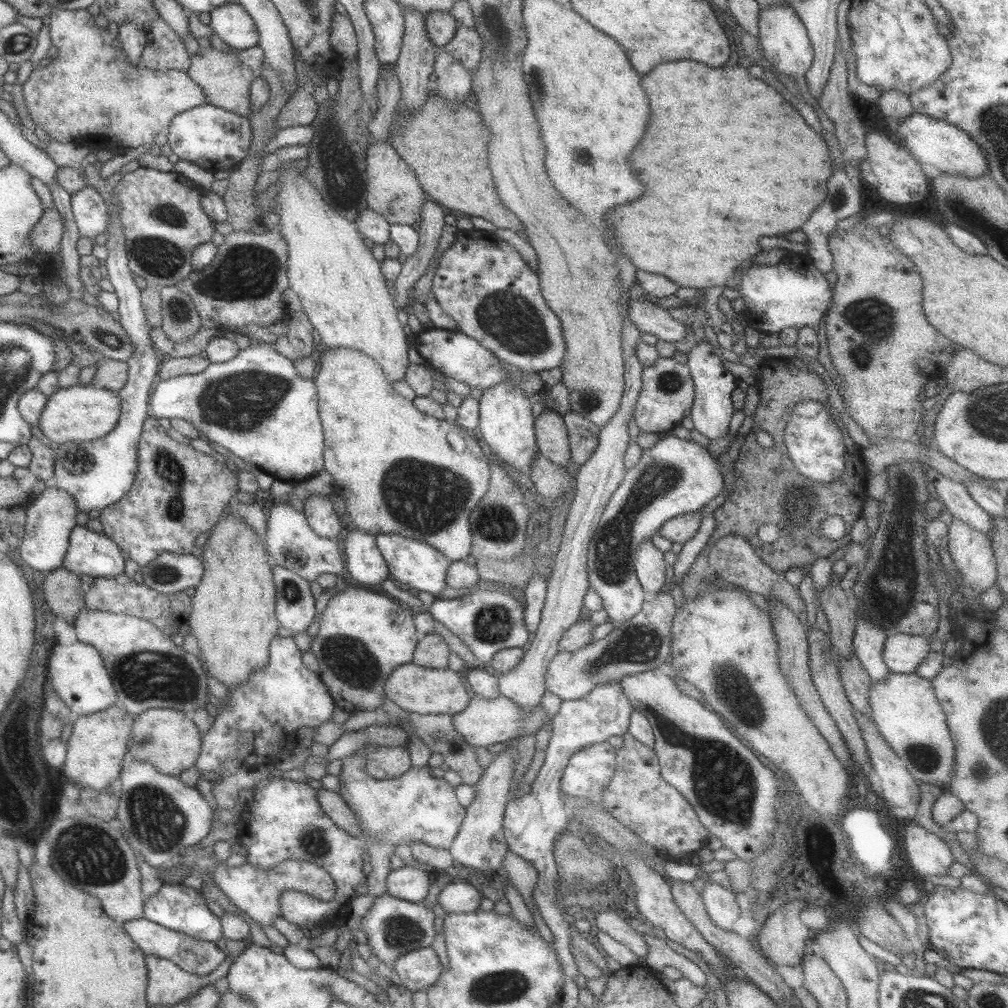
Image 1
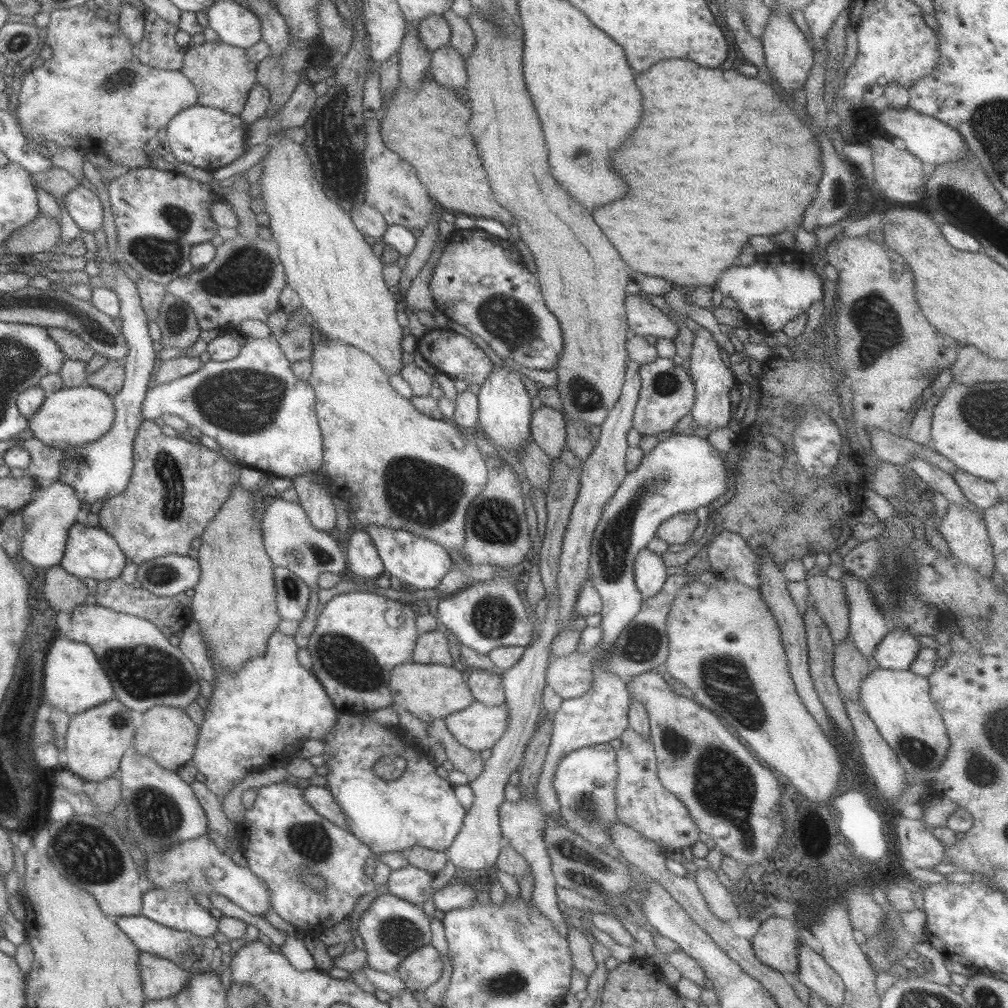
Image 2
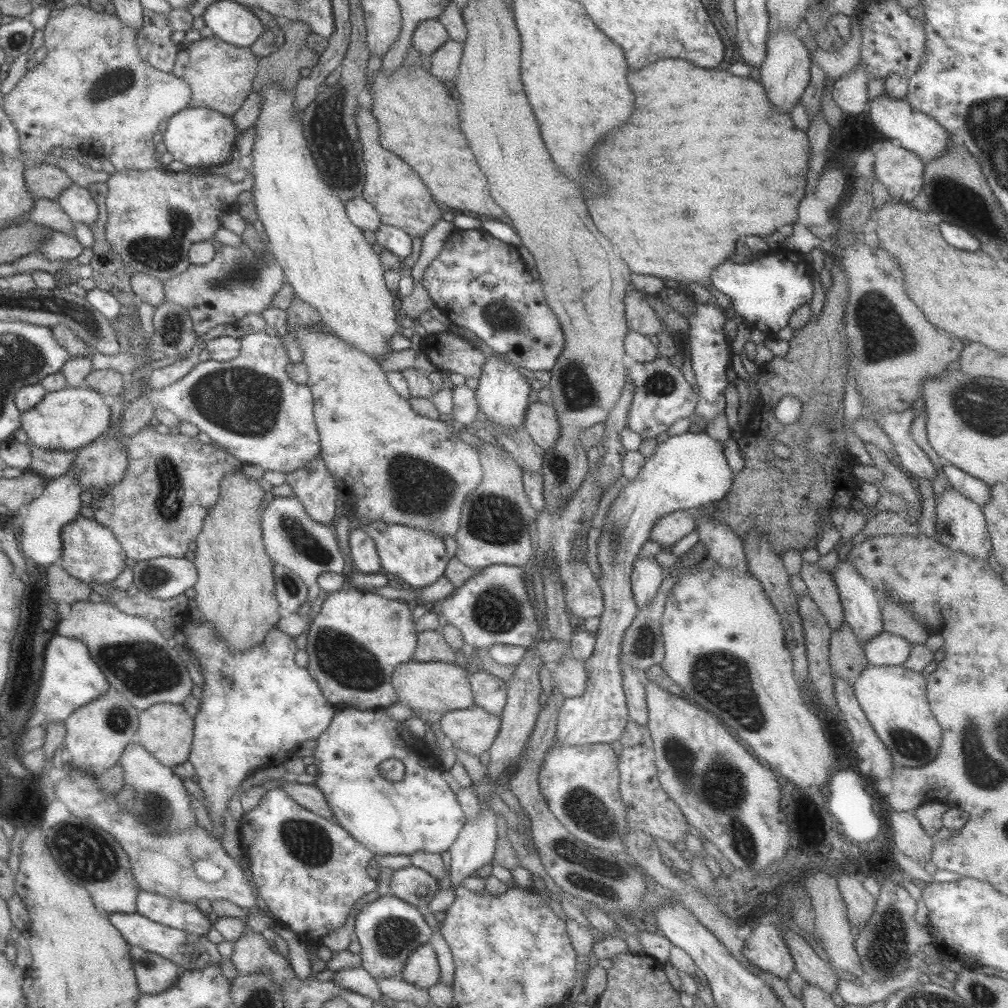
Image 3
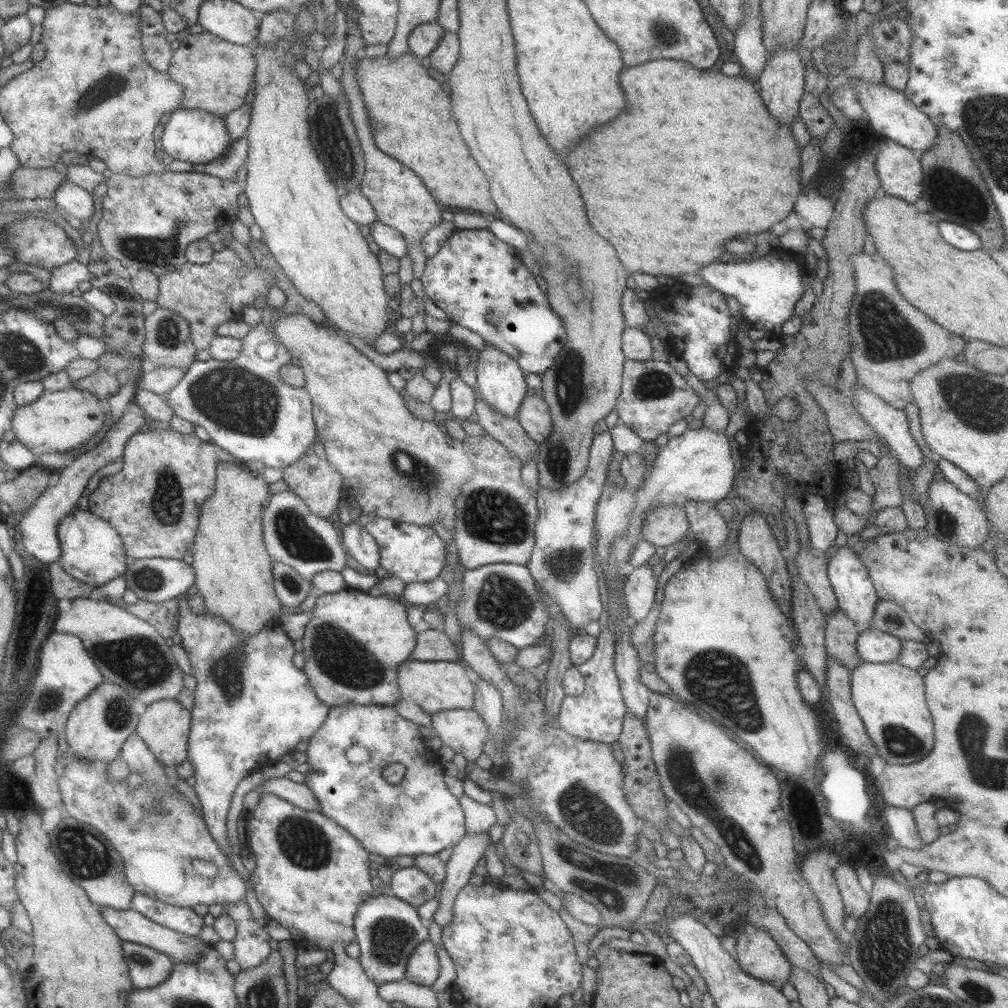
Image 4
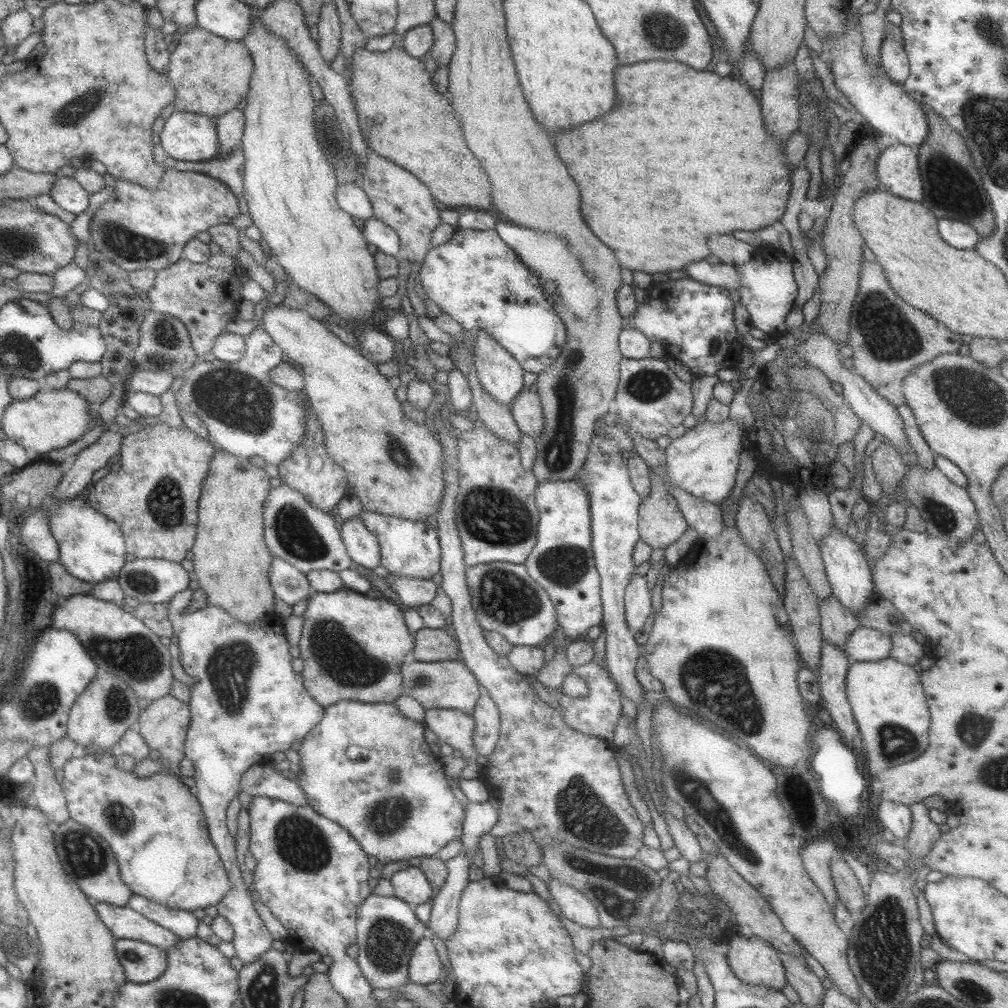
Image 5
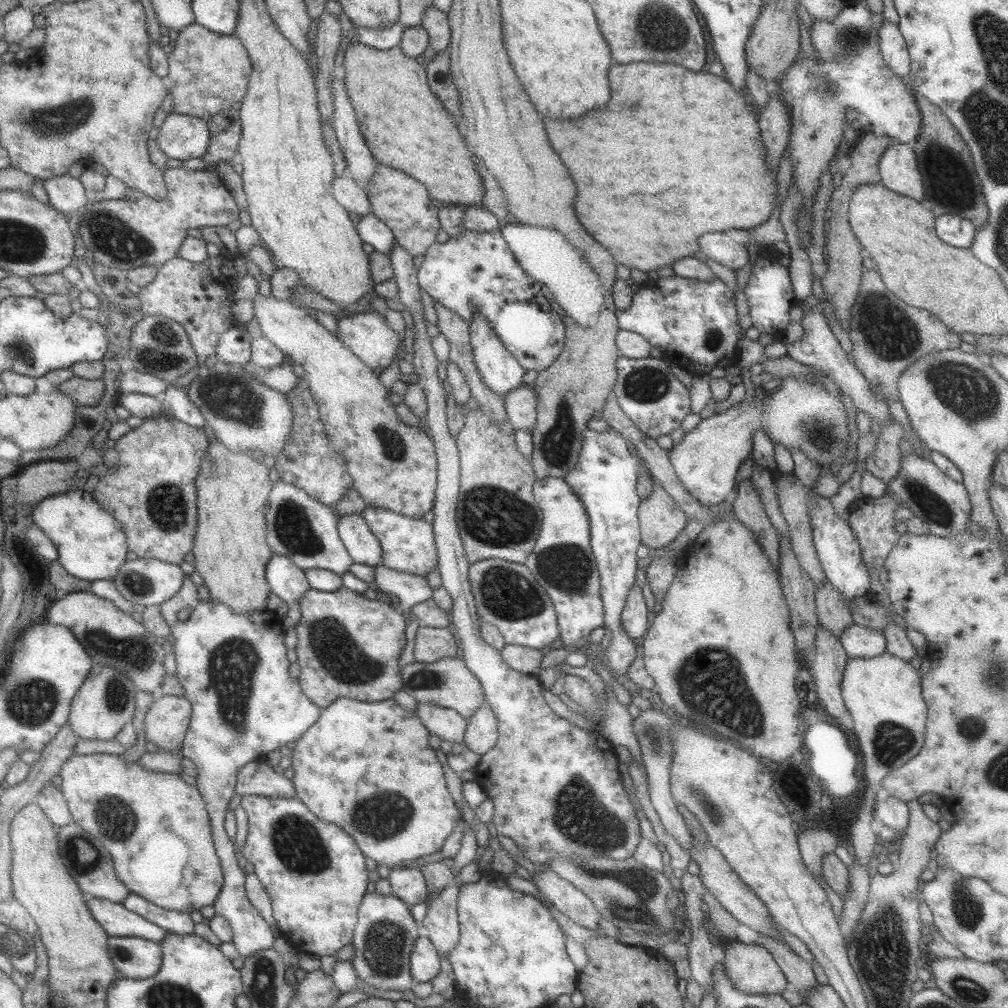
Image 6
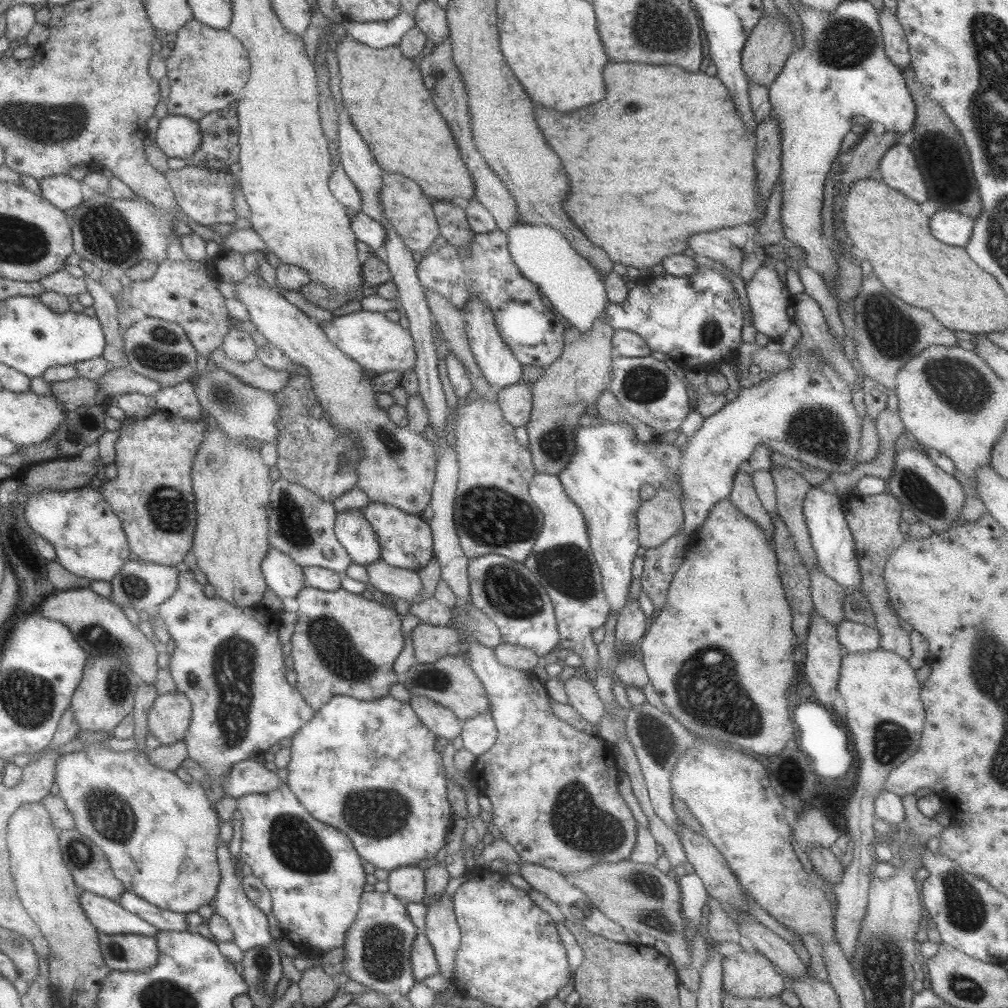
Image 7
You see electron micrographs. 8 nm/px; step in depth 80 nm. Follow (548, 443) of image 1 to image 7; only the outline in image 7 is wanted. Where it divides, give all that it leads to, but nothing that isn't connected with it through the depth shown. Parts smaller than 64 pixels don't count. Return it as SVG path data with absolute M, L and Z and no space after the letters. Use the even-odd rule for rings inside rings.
M516 383L499 389L497 403L506 422L517 426L527 426L532 412L532 391L527 384Z

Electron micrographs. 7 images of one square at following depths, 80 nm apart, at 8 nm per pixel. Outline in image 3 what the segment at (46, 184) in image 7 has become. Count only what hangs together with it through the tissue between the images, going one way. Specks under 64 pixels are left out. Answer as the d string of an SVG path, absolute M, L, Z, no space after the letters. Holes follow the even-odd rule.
M75 183L62 191L56 201L74 224L80 222L89 226L99 213L97 202L91 192Z

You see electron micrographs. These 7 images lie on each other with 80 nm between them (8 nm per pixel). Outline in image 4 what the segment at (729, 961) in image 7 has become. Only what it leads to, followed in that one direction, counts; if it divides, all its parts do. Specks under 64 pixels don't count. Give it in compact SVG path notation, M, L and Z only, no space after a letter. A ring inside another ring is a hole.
M765 930L742 933L735 947L736 960L746 974L779 987L788 982L793 964Z

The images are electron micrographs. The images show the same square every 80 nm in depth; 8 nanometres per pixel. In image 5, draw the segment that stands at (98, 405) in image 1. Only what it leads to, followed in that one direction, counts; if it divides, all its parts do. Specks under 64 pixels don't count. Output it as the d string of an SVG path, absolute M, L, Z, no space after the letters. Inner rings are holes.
M64 388L38 391L27 399L11 399L10 406L3 412L2 430L8 439L30 450L36 458L43 458L51 450L78 440L100 422L89 416L91 407L94 406L73 390Z

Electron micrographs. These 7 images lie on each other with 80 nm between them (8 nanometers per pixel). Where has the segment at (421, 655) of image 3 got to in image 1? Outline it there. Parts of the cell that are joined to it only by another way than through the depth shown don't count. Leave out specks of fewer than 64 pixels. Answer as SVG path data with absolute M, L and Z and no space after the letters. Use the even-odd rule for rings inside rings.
M441 634L420 636L411 663L422 667L448 669L451 651Z

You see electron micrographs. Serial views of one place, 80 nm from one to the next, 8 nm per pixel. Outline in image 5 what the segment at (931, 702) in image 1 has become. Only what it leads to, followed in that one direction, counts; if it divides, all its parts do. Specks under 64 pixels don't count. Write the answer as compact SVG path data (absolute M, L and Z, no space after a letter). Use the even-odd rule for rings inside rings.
M882 658L882 660L876 661L856 661L849 665L849 669L846 677L846 696L848 702L850 703L854 718L856 719L859 734L861 734L861 740L866 744L866 751L864 754L868 759L868 768L870 774L878 776L881 772L888 770L892 766L898 766L902 763L914 760L917 756L920 756L927 748L929 744L929 733L930 723L931 723L931 714L929 711L929 706L926 700L926 695L921 683L921 675L914 669L914 666L909 664L904 664L902 662L897 662L894 658Z

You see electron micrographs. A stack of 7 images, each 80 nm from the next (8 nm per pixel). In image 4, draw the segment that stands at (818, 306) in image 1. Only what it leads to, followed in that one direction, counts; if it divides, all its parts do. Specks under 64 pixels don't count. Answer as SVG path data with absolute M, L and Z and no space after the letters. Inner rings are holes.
M779 254L758 257L747 265L746 262L738 260L738 262L716 262L716 264L708 264L704 268L700 268L698 276L703 278L713 289L719 290L724 295L734 296L740 304L740 311L744 320L749 324L750 328L756 330L765 330L769 338L782 339L782 324L794 315L796 302L804 294L804 285L802 284L801 268L794 260L784 261Z

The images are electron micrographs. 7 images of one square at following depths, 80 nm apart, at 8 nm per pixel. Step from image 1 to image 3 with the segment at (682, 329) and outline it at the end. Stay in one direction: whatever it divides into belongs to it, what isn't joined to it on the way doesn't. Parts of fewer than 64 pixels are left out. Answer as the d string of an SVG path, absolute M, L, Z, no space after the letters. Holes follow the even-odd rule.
M638 290L628 291L624 302L627 327L630 331L650 337L666 330L664 321L656 315L648 301L638 293Z

